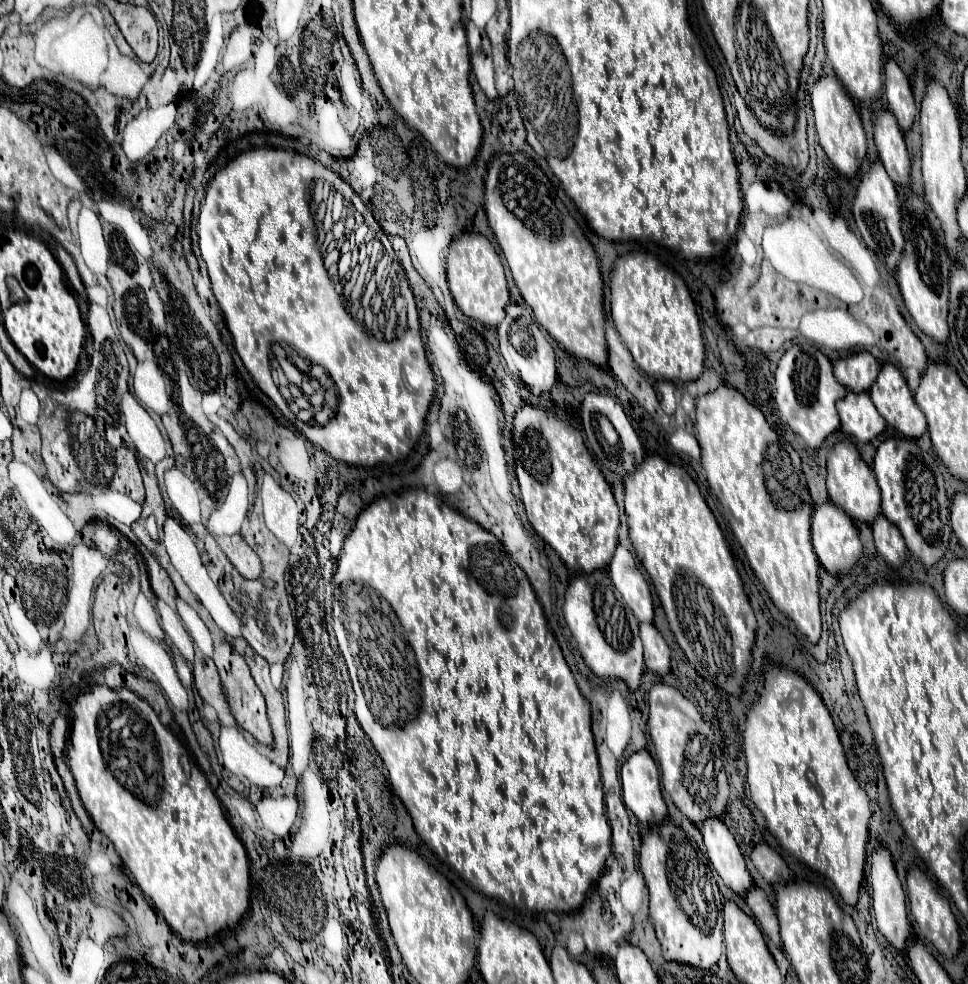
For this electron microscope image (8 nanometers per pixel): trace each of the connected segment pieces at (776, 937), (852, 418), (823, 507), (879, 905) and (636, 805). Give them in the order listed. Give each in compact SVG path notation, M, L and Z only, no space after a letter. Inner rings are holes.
M752 886L746 894L746 904L750 906L750 910L754 912L756 920L760 922L764 934L776 944L776 946L782 946L780 944L780 934L778 934L778 918L776 918L776 910L774 906L768 902L764 890L760 886Z
M850 390L842 400L836 402L836 408L842 420L842 432L854 436L858 442L870 442L886 428L886 422L872 404L868 392Z
M830 500L816 506L814 514L812 514L812 546L814 552L820 560L820 564L836 574L836 572L848 572L860 558L862 554L862 542L858 538L858 530L852 522L852 518L846 516L846 512L842 508L836 508L836 504L832 504Z
M878 846L872 854L870 888L872 888L872 906L874 906L874 918L876 918L878 930L888 938L890 944L894 944L894 948L904 952L906 942L910 938L910 922L908 922L906 904L904 904L904 890L902 890L902 884L900 884L898 874L896 874L892 854L886 846Z
M648 750L634 752L622 766L624 804L640 822L660 824L666 818L666 802L660 790L660 772Z

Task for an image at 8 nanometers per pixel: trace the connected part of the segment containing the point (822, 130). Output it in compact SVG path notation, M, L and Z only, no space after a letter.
M832 72L822 74L814 82L810 96L812 96L812 110L814 110L820 146L824 148L830 162L844 176L854 176L858 172L862 158L866 156L864 128L862 128L862 152L860 152L860 116L858 116L858 110L854 106L854 100L848 96L848 92L844 92L844 88L840 88L840 82L836 80L836 74L832 74Z

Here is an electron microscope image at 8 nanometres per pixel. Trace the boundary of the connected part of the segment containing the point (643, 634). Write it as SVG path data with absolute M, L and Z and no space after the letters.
M640 624L640 638L644 644L646 668L656 674L666 674L670 670L670 648L654 624Z

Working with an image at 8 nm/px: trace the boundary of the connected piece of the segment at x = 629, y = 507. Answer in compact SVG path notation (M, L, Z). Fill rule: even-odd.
M658 454L646 456L644 462L624 478L624 496L634 552L652 578L678 646L684 650L686 658L702 678L712 680L718 688L738 696L750 668L756 616L748 604L734 558L712 510L704 502L690 474L682 466L674 466Z

